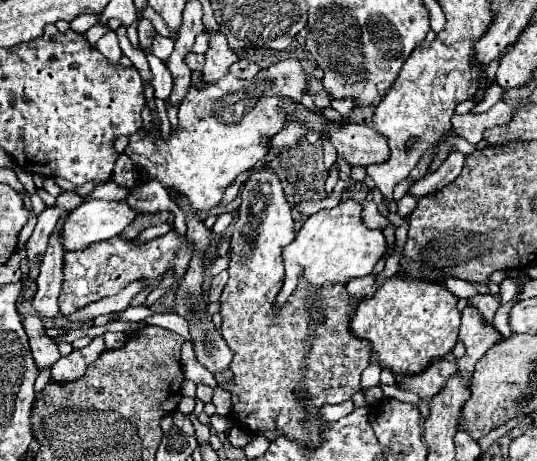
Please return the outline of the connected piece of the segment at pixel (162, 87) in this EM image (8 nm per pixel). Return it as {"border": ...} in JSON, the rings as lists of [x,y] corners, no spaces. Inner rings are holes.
{"border":[[[143,50],[145,56],[147,56],[147,62],[149,62],[149,68],[153,72],[153,88],[155,88],[155,96],[161,98],[161,100],[167,100],[171,96],[171,90],[173,90],[173,80],[171,80],[171,72],[167,70],[165,62],[159,60],[151,50]]]}

